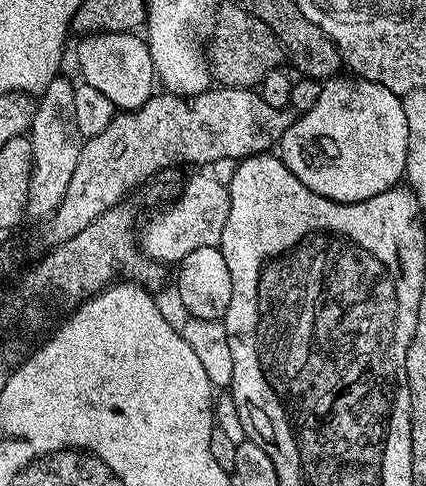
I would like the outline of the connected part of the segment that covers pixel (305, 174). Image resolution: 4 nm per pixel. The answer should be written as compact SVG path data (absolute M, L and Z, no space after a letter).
M336 74L330 77L331 92L320 90L320 94L323 95L323 104L325 104L325 150L323 150L323 154L327 154L325 158L333 158L333 160L327 160L323 164L325 170L321 170L321 166L293 166L293 171L291 172L301 183L306 184L317 195L322 195L324 198L339 203L359 203L365 199L376 199L379 192L387 191L402 181L406 168L408 129L405 110L403 110L402 106L402 97L400 95L391 92L389 88L385 88L381 84L375 84L374 81L367 81L365 78L358 78L356 76L347 75L347 77L343 75Z

